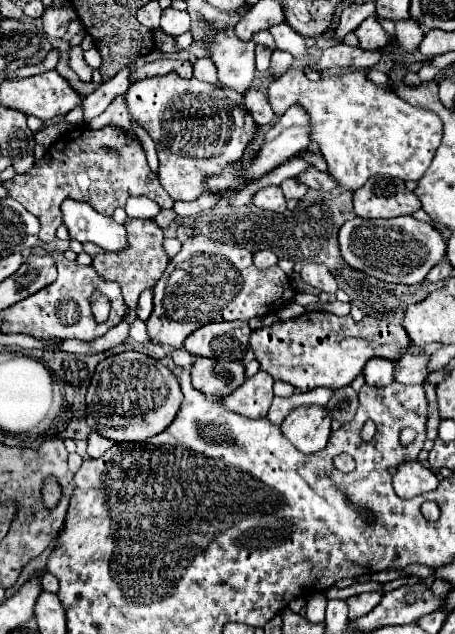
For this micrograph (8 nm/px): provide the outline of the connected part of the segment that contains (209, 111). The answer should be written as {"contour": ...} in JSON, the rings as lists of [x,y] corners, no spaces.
{"contour":[[[170,72],[164,76],[152,76],[140,82],[134,82],[128,92],[126,92],[126,102],[130,110],[130,118],[142,124],[152,140],[156,142],[158,158],[160,158],[160,168],[158,168],[158,178],[162,188],[170,194],[172,200],[196,200],[202,194],[202,178],[218,172],[226,164],[234,164],[242,158],[242,148],[248,146],[248,142],[254,138],[256,124],[252,116],[246,112],[242,104],[234,104],[230,108],[228,94],[206,82],[198,82],[196,78],[180,78],[178,74]]]}

